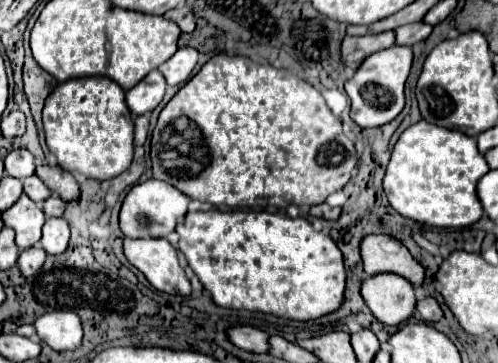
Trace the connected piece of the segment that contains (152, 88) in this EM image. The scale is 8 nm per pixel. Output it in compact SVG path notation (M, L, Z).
M150 71L136 87L126 91L126 103L132 115L144 115L156 109L156 105L164 99L166 81L160 71Z

